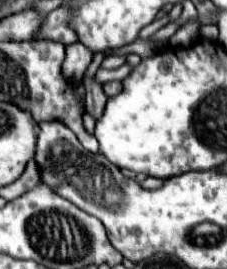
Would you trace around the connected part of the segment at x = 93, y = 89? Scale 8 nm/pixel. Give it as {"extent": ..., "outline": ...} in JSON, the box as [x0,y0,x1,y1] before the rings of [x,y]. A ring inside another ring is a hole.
{"extent":[82,76,106,118],"outline":[[[86,76],[82,80],[82,86],[86,88],[86,112],[90,112],[94,118],[98,118],[102,114],[104,104],[106,104],[104,88],[94,76]]]}

